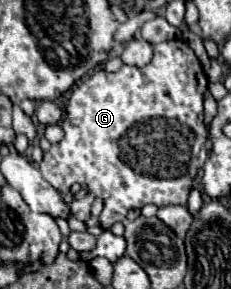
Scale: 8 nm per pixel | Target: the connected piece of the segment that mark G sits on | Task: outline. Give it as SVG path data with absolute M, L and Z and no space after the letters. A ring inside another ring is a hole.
M182 37L154 45L152 61L144 67L122 65L116 73L96 71L72 89L62 121L64 139L52 145L40 163L44 179L56 189L70 189L74 183L84 183L92 197L104 201L100 215L102 229L110 229L116 221L124 221L130 209L140 209L148 203L156 207L186 205L194 179L208 159L208 129L202 115L206 89L206 73Z

